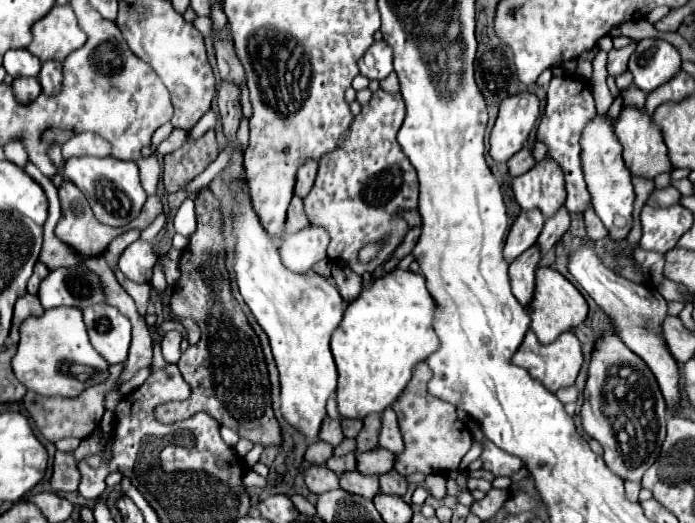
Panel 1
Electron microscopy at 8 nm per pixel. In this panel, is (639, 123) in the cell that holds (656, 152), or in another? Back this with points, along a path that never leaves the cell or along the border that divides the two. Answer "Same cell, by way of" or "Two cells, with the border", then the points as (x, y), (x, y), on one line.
Same cell, by way of (648, 138)

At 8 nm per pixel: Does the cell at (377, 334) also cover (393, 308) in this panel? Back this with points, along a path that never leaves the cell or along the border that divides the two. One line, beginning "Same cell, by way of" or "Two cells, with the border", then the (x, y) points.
Same cell, by way of (381, 320)

